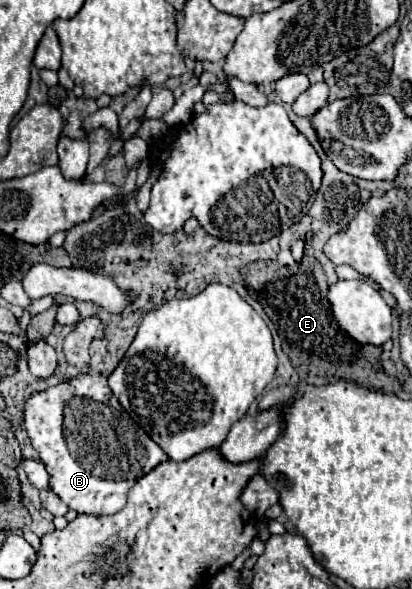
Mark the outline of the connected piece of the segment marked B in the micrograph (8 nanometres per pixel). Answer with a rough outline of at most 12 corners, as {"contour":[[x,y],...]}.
{"contour":[[104,376],[30,396],[50,488],[114,514],[168,454]]}

